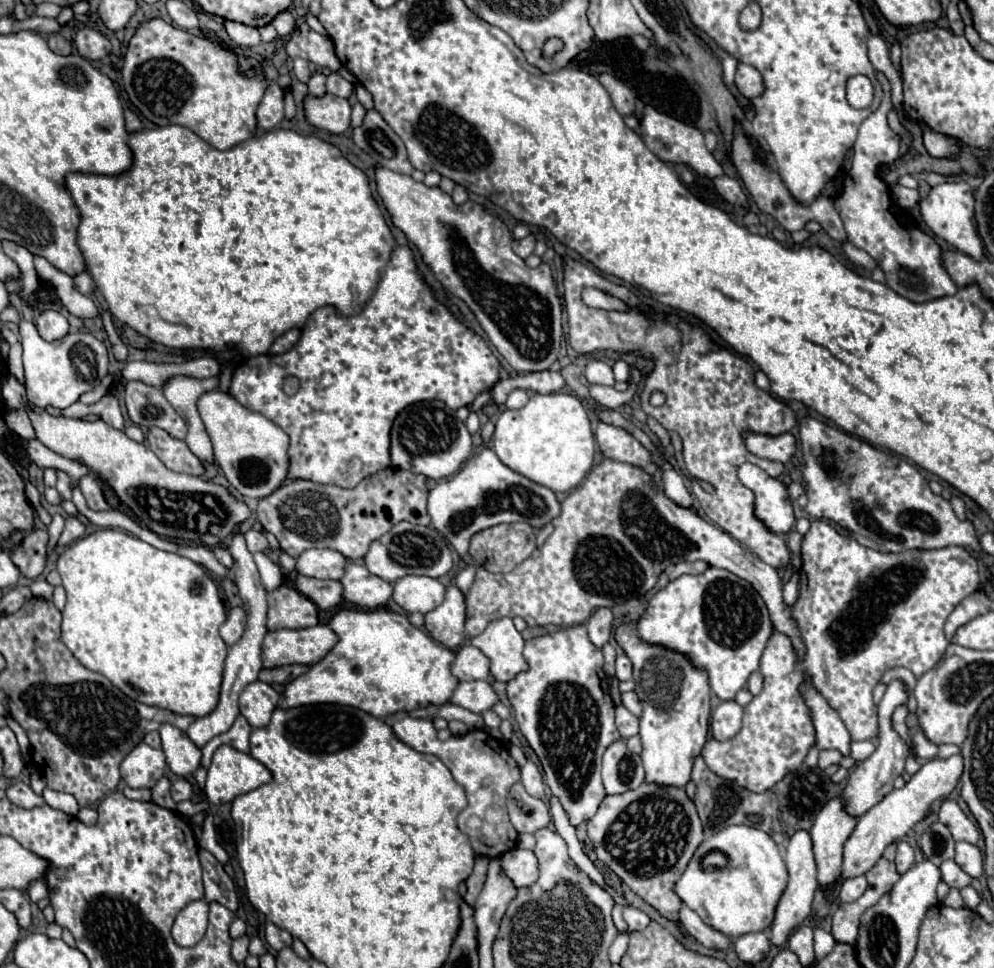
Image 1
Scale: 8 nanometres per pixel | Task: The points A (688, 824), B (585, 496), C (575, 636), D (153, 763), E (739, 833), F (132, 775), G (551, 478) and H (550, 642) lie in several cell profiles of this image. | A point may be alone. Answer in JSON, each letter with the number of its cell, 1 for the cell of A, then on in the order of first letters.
{"A":1,"B":2,"C":3,"D":4,"E":5,"F":4,"G":6,"H":3}

